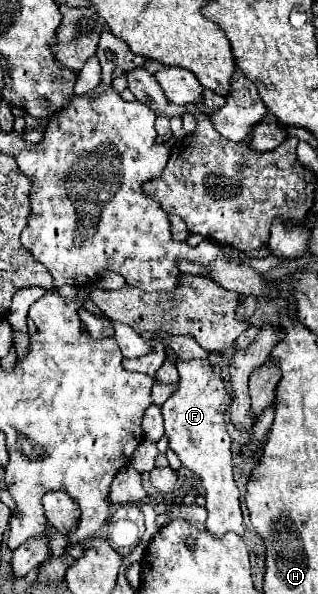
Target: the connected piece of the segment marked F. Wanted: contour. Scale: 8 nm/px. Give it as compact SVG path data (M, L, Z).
M177 357L175 367L179 371L179 387L161 407L169 447L177 453L187 469L199 475L201 485L205 487L205 507L209 511L205 523L207 531L215 537L223 537L229 531L243 535L243 511L239 505L239 489L233 479L231 463L231 437L225 427L225 413L231 407L231 395L209 359L183 361Z

